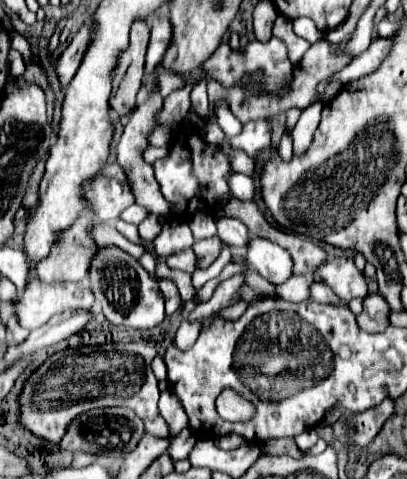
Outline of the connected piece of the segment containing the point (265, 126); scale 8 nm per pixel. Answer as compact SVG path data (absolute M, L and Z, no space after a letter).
M258 119L256 123L246 123L242 127L242 133L230 139L232 147L244 149L250 157L256 157L262 149L270 147L270 121L268 119Z

